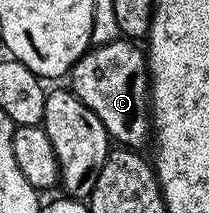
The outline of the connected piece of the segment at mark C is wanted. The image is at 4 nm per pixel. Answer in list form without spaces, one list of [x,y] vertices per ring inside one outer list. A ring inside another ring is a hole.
[[[116,40],[88,49],[71,67],[69,75],[71,93],[77,95],[81,104],[85,104],[85,108],[95,113],[101,124],[105,124],[108,139],[115,141],[116,138],[115,142],[124,148],[139,148],[139,145],[149,138],[149,71],[144,51],[135,46],[138,45],[131,40]]]

